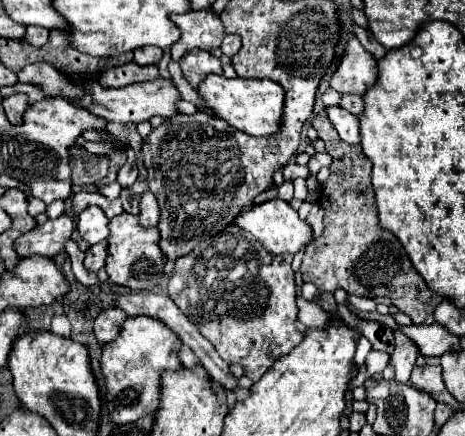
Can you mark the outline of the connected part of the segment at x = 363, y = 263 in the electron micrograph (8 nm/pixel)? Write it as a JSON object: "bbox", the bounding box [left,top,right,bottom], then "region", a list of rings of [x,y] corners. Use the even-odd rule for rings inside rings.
{"bbox":[301,111,427,301],"region":[[[321,111],[313,117],[311,121],[313,129],[317,131],[317,135],[325,141],[327,153],[333,157],[331,163],[331,175],[329,179],[323,183],[323,197],[319,199],[319,205],[325,209],[325,229],[323,235],[311,243],[311,247],[305,249],[305,257],[301,263],[301,275],[305,283],[315,283],[319,291],[329,291],[333,293],[335,289],[345,289],[349,295],[385,295],[393,301],[401,301],[407,299],[407,293],[411,287],[427,287],[423,277],[415,271],[415,267],[411,265],[405,249],[401,247],[399,239],[389,233],[383,231],[383,227],[379,225],[379,217],[377,217],[377,205],[375,205],[375,195],[373,195],[373,185],[371,185],[371,161],[365,157],[365,153],[361,151],[361,145],[351,145],[351,143],[343,143],[335,131],[335,127],[331,127],[331,121],[327,119],[327,111]]]}

